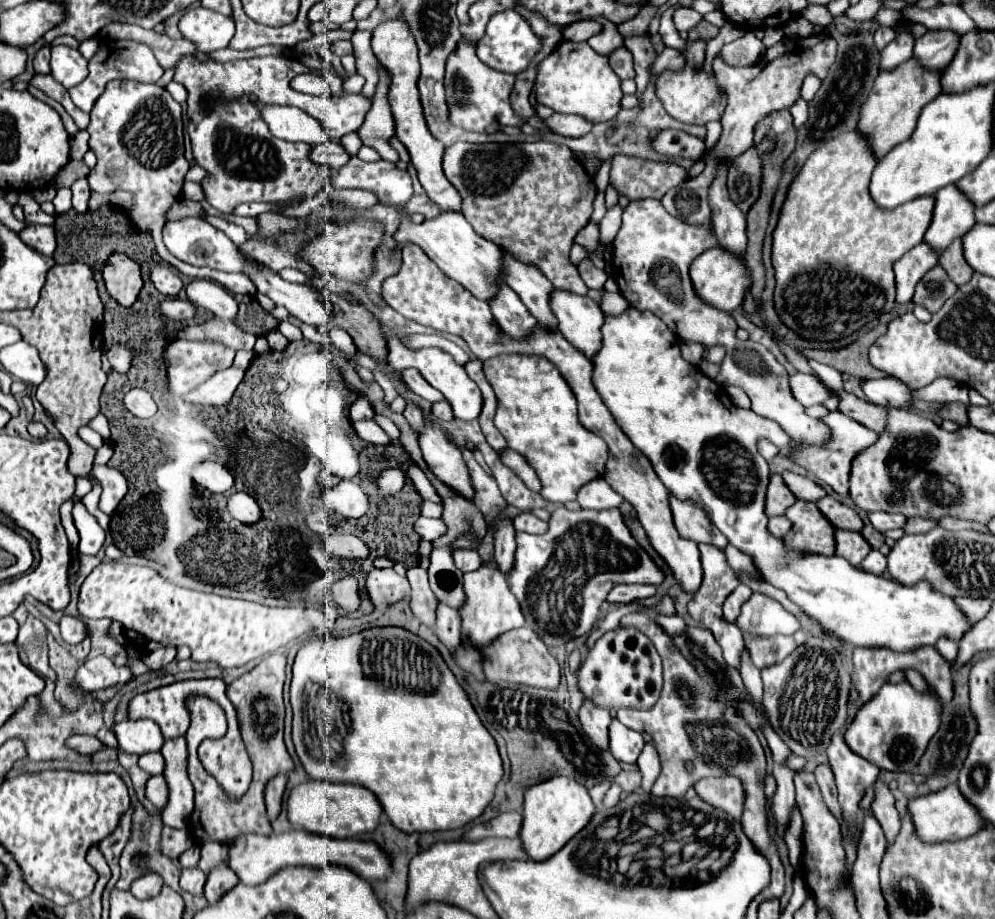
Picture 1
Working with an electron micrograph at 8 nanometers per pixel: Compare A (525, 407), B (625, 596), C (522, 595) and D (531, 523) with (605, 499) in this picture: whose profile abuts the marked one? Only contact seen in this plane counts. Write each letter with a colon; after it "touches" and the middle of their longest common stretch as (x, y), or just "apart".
A: touches (587, 483)
B: apart
C: touches (598, 510)
D: apart

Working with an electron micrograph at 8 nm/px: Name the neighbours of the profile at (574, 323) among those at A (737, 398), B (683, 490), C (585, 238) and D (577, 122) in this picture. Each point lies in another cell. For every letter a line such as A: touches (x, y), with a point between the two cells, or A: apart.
A: apart
B: touches (601, 337)
C: apart
D: apart

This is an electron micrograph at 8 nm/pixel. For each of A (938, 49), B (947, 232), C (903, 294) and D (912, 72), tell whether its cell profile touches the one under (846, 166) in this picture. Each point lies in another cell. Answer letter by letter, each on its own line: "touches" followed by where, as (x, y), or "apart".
A: apart
B: touches (930, 218)
C: touches (893, 271)
D: touches (866, 143)

